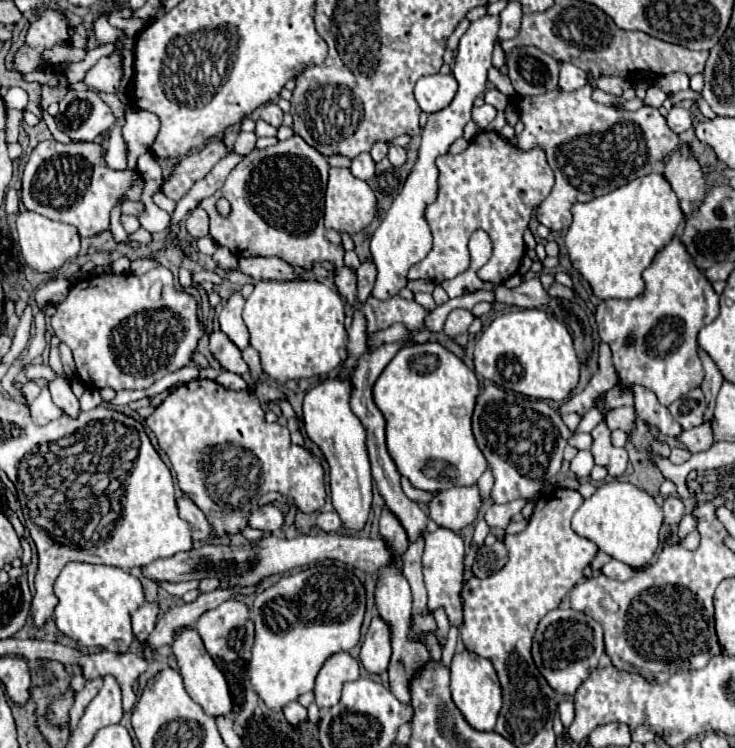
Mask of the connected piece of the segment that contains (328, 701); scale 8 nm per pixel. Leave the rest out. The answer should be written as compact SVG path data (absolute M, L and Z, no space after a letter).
M339 651L335 655L331 655L315 681L315 701L321 709L333 707L335 703L339 703L341 697L341 687L347 681L355 681L359 679L359 663L347 653L347 651Z

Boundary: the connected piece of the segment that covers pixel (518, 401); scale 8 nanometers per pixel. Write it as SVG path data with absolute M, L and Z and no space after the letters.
M487 385L477 397L473 433L479 449L493 469L495 485L491 489L491 499L495 503L509 503L515 499L533 503L539 491L559 473L563 449L573 435L561 415L545 401L533 401L519 393L507 393L497 385Z

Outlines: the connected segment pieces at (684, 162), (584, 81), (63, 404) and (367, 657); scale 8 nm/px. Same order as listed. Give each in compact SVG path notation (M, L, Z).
M681 145L677 151L673 151L663 173L677 193L683 213L691 215L701 205L707 191L707 183L699 171L699 163L691 155L691 147Z
M561 63L559 89L575 91L575 89L581 89L581 87L585 87L589 83L591 83L591 79L587 77L587 73L583 73L583 69L575 67L573 63Z
M57 375L53 381L47 381L47 387L49 387L49 393L51 393L55 405L59 405L67 415L75 417L79 413L77 397L73 395L71 385L67 383L67 379L63 379L63 377Z
M375 615L361 645L361 663L371 675L379 675L387 671L389 659L391 659L391 625L387 625L383 617Z

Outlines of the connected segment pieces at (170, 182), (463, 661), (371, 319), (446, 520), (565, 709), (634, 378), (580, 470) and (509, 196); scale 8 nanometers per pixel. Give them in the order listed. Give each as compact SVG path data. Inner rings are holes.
M213 139L209 141L199 153L193 153L193 155L185 155L175 167L173 167L173 173L169 175L167 181L161 183L159 191L169 197L169 199L175 199L179 201L191 187L193 183L197 183L199 179L203 179L211 167L223 159L225 155L229 155L231 151L227 149L227 145L221 141L221 139Z
M471 651L455 653L451 661L451 697L473 729L479 731L495 729L499 709L503 707L503 689L499 685L499 677L495 677L495 667L491 665L491 661Z
M373 297L363 305L367 317L367 333L391 327L393 323L405 323L409 329L419 329L427 309L423 309L415 301L407 301L403 297L391 297L387 301L377 301Z
M455 485L451 489L431 493L431 501L427 503L429 517L439 525L453 531L461 531L471 525L479 509L483 507L479 487L477 485Z
M565 699L559 703L559 713L561 713L561 721L565 727L571 725L573 717L575 717L575 711L573 711L573 701L571 699Z
M673 237L673 241L657 253L653 265L643 271L643 279L645 279L645 291L637 299L601 301L595 313L597 329L599 329L601 340L609 344L615 369L623 385L629 387L633 383L641 383L657 395L661 405L669 407L675 399L683 397L693 387L699 387L703 381L705 371L697 353L697 333L701 331L701 327L709 325L711 321L715 321L715 317L719 317L719 297L715 295L705 275L689 263L685 247L681 245L679 237ZM629 333L637 335L637 341L631 347L625 345L625 337Z
M579 451L575 455L575 459L571 461L571 471L579 477L579 479L587 479L591 469L593 469L593 455L589 451Z
M479 131L467 145L467 149L459 155L453 157L439 157L435 161L439 169L439 193L437 199L427 205L425 217L433 233L433 249L429 255L413 265L409 269L409 279L425 279L425 281L447 281L457 277L459 273L469 269L469 237L473 231L483 229L493 243L493 255L491 259L477 271L477 275L483 281L493 281L493 283L503 283L507 281L513 273L517 273L521 257L525 253L525 243L523 243L523 233L529 227L529 219L533 209L547 197L547 193L553 189L553 171L547 165L547 157L543 149L519 149L505 137L501 137L495 131Z

